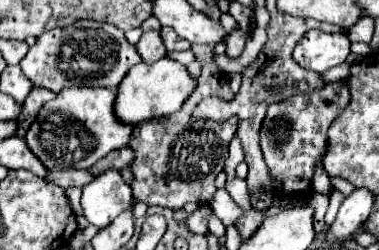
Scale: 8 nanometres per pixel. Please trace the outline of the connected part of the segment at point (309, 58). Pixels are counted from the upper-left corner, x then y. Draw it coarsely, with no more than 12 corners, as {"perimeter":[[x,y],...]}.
{"perimeter":[[308,31],[292,53],[300,67],[324,73],[344,63],[346,33]]}

